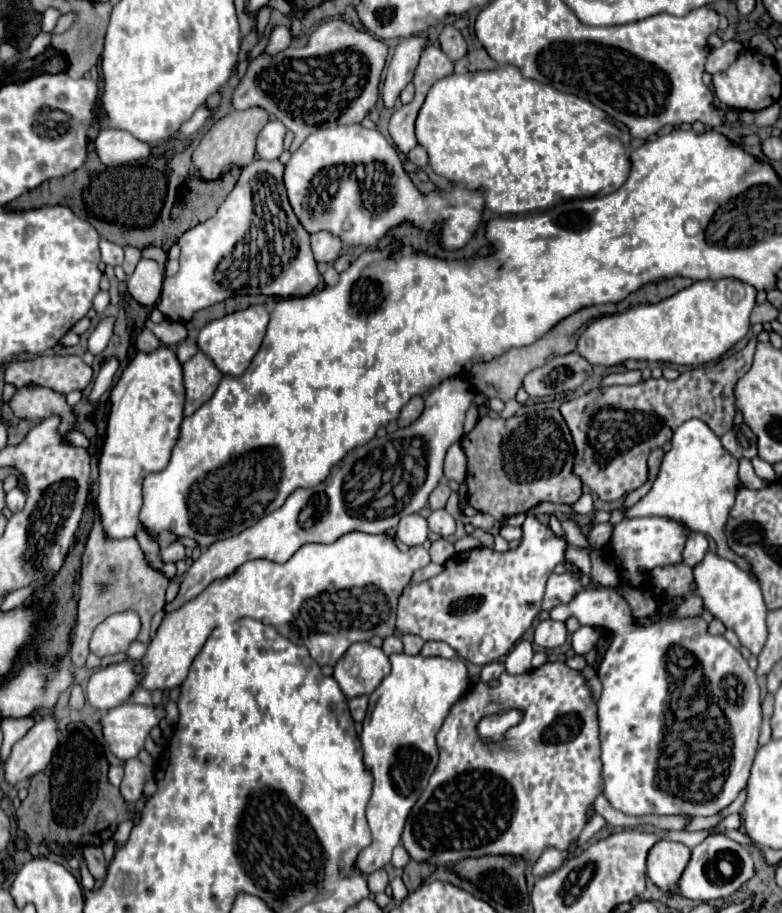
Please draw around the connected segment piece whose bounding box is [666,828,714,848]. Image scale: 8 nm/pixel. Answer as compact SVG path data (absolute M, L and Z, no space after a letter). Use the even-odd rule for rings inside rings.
M708 828L708 830L700 830L700 832L682 830L682 832L668 832L666 838L672 838L672 840L676 840L676 842L686 844L688 848L694 848L694 846L698 846L702 840L706 840L712 832L714 832L714 830L710 830L710 828Z

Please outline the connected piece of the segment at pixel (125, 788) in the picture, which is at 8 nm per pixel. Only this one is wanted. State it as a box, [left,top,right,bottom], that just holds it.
[120,758,152,802]

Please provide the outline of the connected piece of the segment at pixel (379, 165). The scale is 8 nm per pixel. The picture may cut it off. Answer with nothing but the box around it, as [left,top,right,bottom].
[284,124,484,250]

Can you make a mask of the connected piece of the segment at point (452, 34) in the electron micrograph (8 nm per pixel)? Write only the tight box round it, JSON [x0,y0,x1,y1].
[438,26,468,60]

